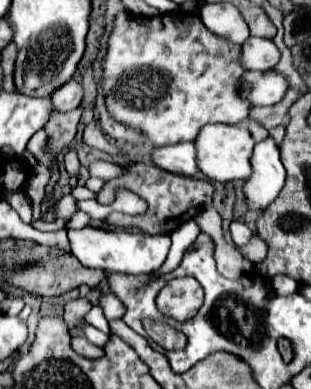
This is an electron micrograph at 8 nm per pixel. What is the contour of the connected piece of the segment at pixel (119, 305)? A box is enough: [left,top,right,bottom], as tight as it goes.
[101,294,125,320]

